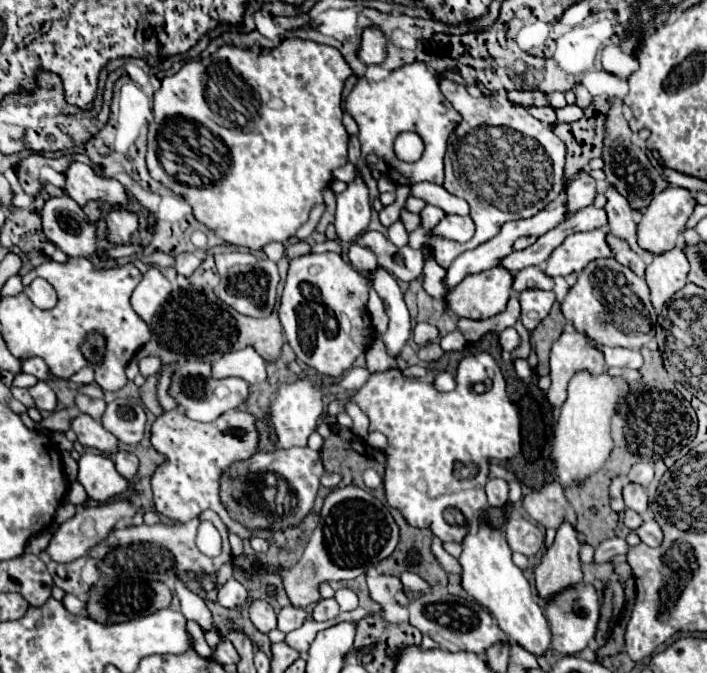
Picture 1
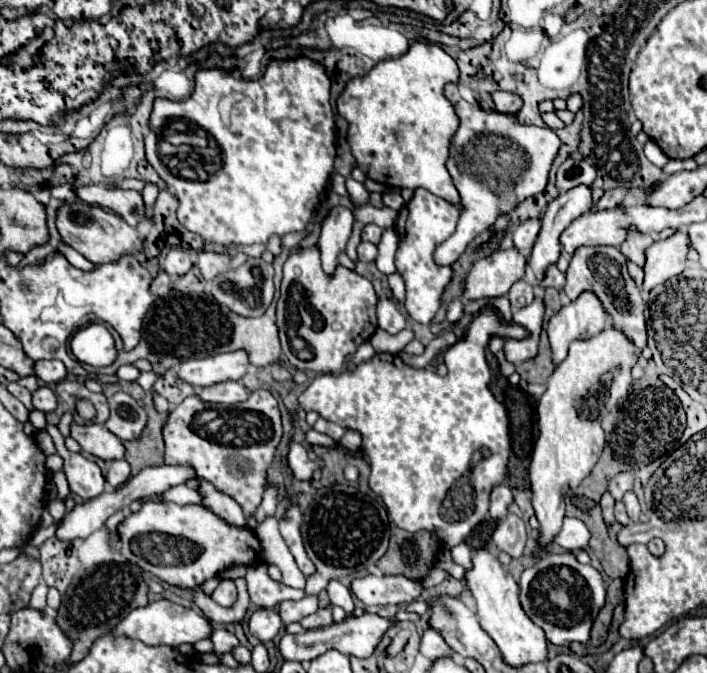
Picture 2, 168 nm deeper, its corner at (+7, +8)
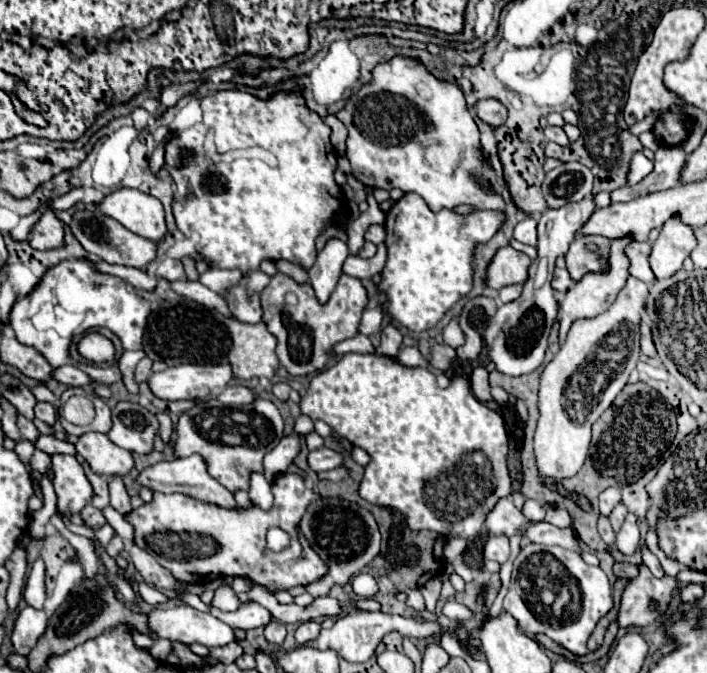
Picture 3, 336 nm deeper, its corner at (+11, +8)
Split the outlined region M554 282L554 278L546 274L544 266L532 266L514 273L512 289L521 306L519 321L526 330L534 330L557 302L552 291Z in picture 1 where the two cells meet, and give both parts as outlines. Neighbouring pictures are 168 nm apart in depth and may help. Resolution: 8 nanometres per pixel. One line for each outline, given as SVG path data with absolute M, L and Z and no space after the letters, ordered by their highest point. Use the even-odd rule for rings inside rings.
M532 266L514 273L512 289L514 294L523 290L552 290L555 286L554 278L548 276L545 267Z
M523 290L517 294L521 306L521 321L526 330L532 331L540 321L548 316L552 306L557 302L552 290Z

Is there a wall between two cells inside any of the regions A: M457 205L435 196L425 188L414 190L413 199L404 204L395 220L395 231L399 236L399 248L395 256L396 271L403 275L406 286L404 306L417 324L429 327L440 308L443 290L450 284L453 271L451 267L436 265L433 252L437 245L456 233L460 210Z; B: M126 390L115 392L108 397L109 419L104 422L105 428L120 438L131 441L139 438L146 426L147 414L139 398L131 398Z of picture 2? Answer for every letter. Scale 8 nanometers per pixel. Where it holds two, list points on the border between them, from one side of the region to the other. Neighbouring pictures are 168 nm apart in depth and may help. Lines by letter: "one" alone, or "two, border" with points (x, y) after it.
A: one
B: one

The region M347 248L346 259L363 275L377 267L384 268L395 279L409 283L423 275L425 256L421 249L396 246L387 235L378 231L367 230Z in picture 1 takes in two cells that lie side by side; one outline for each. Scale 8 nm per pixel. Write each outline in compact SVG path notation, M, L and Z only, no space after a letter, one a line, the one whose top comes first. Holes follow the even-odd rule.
M371 230L361 234L355 242L362 248L372 250L378 267L384 268L397 280L410 283L423 275L425 256L421 249L412 249L410 245L396 246L387 235Z
M355 241L349 243L347 248L348 255L346 259L361 274L368 275L369 272L378 267L377 257L372 250L362 248Z

